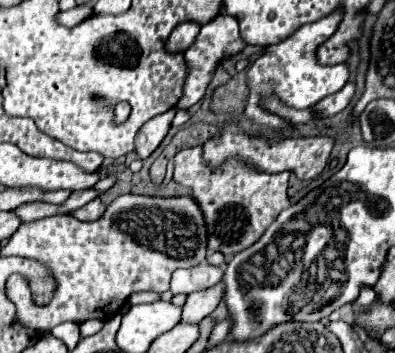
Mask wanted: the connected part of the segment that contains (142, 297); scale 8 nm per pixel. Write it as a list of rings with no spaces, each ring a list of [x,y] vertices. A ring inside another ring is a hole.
[[[140,291],[140,293],[132,293],[130,295],[130,303],[136,305],[136,303],[154,303],[158,301],[160,295],[154,293],[154,291]]]

